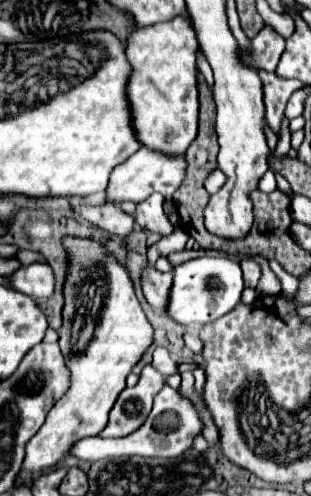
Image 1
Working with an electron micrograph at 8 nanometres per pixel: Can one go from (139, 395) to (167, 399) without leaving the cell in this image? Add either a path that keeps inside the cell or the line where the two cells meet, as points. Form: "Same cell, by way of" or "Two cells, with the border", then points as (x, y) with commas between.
Two cells, with the border (99, 436), (119, 438), (126, 437), (133, 433), (133, 431), (136, 431), (147, 420), (154, 403), (154, 398), (163, 390), (165, 383)

